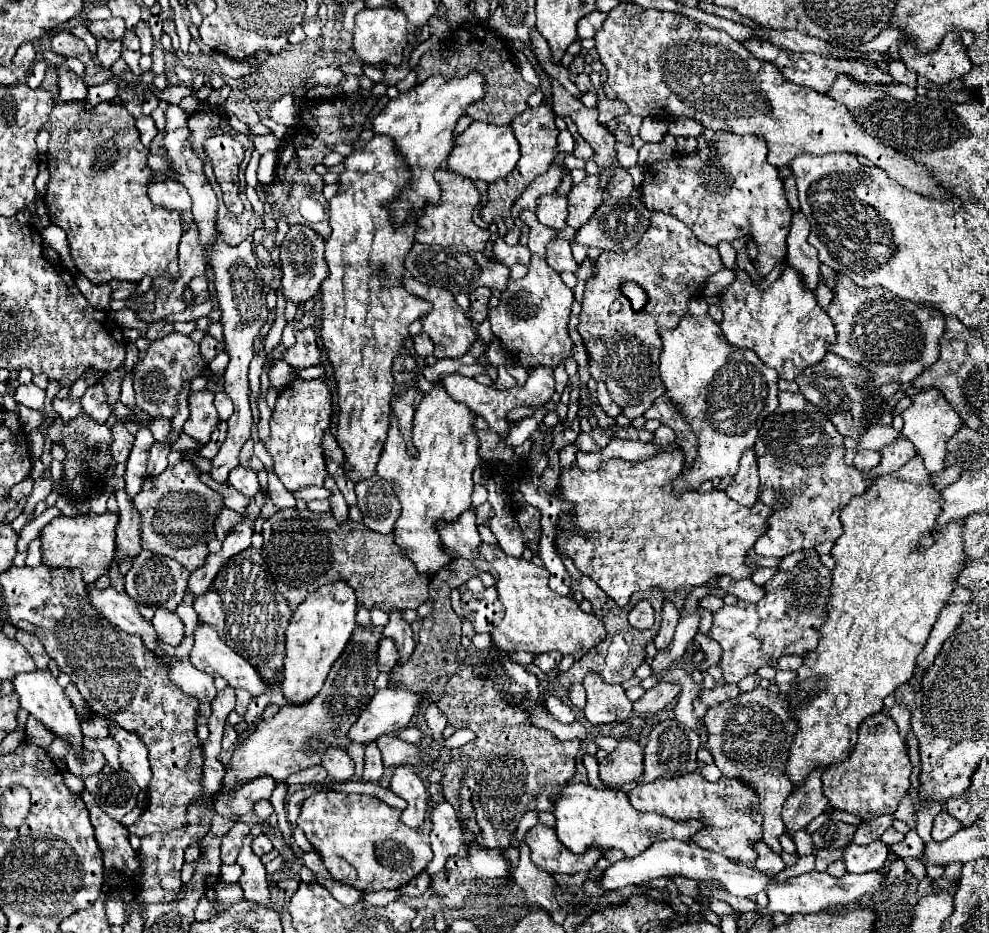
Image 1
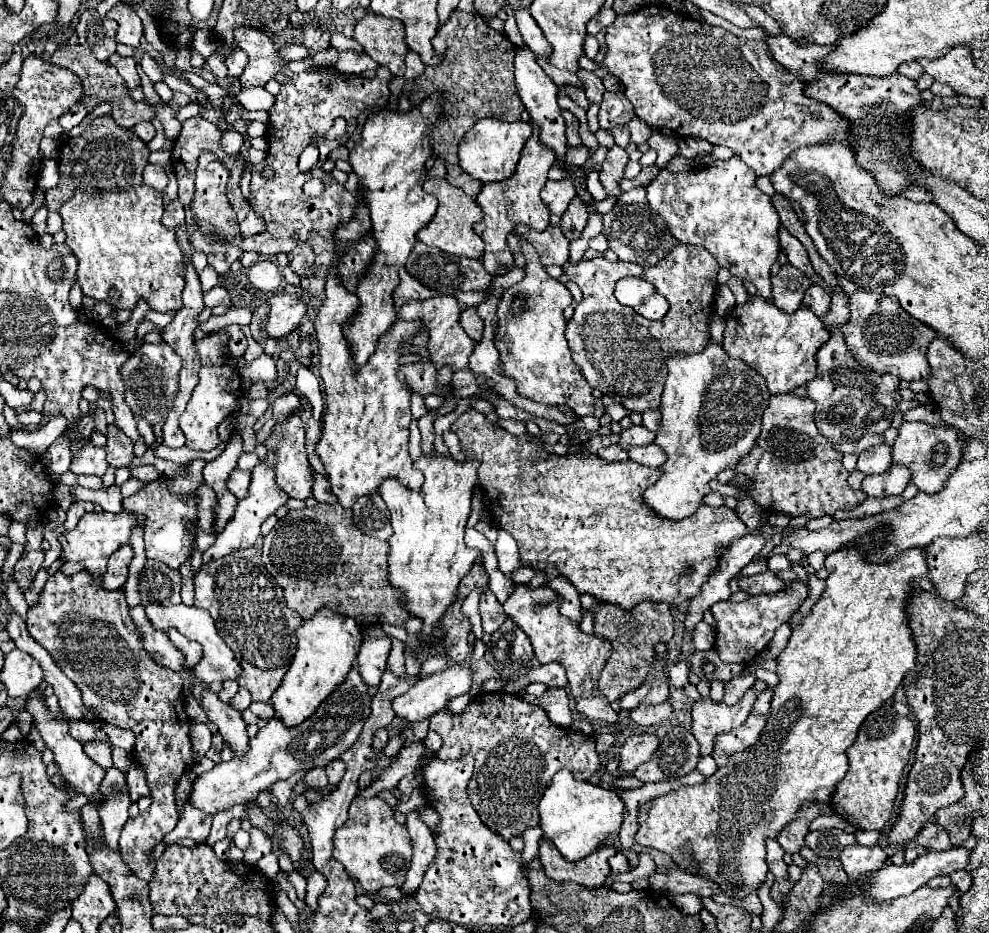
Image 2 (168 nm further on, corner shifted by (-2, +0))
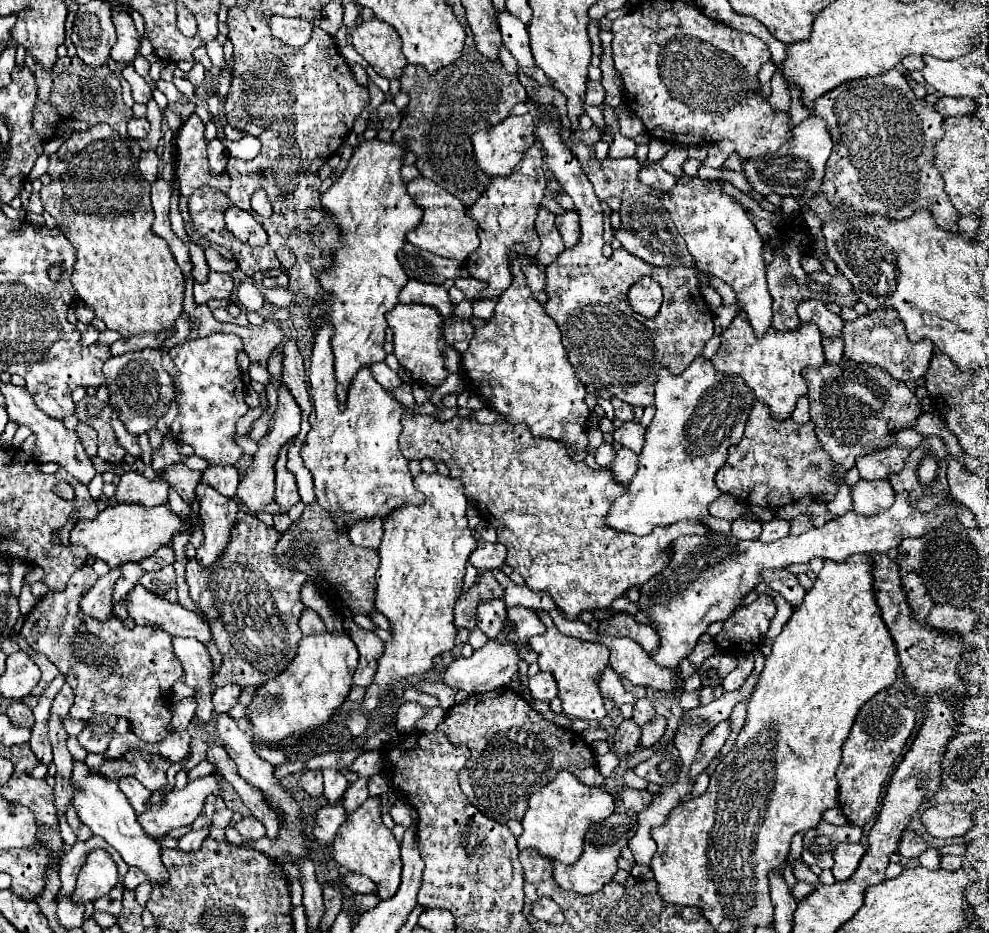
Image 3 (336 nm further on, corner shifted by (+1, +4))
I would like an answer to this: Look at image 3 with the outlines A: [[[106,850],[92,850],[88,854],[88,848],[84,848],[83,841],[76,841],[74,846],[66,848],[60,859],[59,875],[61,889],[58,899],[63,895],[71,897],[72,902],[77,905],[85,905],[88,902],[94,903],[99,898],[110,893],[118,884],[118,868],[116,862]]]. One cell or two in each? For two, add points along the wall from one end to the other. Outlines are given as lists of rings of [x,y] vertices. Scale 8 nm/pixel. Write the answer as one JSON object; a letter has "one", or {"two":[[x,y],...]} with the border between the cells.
{"A":{"two":[[88,854],[77,872],[71,896]]}}

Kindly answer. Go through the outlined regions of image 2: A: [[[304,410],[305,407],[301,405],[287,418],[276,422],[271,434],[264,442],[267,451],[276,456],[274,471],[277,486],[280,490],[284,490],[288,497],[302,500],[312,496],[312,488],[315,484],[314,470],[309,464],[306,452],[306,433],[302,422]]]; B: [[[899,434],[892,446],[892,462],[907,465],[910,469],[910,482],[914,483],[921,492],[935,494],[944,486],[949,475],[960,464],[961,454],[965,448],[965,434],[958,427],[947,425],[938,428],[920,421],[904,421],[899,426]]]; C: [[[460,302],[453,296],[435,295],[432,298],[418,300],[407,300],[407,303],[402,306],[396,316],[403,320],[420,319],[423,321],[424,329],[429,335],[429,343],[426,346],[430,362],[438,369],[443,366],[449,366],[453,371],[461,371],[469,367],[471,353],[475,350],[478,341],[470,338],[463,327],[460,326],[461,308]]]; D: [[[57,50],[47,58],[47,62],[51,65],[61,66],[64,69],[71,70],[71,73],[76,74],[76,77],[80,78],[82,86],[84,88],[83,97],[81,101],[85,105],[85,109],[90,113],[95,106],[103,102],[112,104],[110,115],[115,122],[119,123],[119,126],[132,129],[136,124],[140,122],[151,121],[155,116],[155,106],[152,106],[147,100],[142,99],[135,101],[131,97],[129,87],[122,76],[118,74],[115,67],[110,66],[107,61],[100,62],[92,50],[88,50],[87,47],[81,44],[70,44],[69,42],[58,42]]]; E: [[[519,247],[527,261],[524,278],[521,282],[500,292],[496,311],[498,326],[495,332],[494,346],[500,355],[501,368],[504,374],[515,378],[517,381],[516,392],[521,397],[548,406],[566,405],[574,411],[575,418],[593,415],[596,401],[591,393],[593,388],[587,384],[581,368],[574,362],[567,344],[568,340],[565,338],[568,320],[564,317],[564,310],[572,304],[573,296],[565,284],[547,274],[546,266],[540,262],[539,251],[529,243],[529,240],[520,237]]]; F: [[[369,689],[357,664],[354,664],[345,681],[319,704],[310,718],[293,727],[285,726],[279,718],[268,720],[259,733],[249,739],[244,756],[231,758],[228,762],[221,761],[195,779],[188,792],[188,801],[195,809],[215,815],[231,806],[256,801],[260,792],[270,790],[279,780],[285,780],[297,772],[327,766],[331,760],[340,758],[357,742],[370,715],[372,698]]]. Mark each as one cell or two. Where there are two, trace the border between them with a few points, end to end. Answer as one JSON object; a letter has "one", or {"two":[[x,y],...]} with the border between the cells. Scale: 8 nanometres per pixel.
{"A":"one","B":"one","C":"one","D":"one","E":"one","F":"one"}

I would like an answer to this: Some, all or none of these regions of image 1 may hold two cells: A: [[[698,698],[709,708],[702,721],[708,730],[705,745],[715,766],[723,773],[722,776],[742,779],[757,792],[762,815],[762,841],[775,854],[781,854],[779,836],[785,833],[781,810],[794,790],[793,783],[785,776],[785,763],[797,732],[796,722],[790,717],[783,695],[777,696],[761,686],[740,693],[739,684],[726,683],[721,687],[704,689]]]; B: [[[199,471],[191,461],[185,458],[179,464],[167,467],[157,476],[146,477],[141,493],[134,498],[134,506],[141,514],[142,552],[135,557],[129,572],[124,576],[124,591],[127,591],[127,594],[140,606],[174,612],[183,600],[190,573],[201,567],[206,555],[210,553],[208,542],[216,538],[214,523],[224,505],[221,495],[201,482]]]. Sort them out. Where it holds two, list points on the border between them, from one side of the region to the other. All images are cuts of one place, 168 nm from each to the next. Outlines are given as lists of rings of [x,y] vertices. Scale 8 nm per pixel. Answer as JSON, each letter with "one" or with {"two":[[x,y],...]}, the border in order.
{"A":{"two":[[740,693],[735,697],[708,707]]},"B":{"two":[[142,550],[161,553],[175,559],[189,573]]}}

